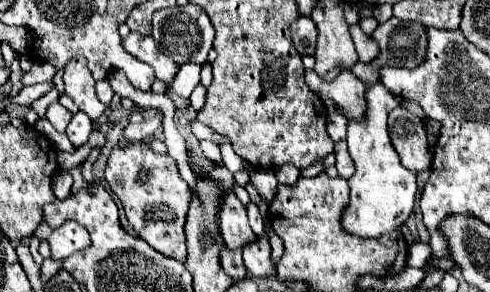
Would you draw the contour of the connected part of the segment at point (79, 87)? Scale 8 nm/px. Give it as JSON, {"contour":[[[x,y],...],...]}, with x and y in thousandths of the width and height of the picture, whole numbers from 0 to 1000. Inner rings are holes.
{"contour":[[[145,199],[145,212],[137,212],[129,281],[133,322],[141,322],[161,377],[173,384],[186,411],[198,411],[214,384],[218,363],[194,329],[194,274],[178,233],[173,199]]]}

